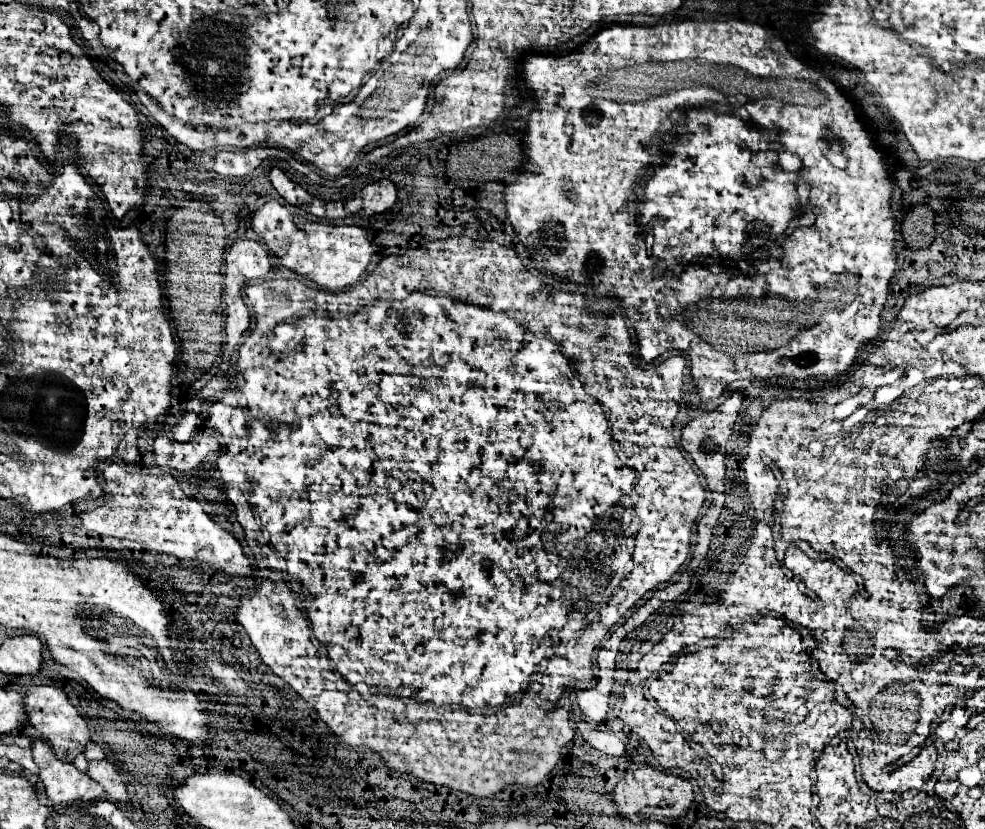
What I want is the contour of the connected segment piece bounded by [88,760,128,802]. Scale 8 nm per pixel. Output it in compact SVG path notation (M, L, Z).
M108 760L90 762L88 776L92 780L96 780L98 784L102 784L102 788L106 790L106 794L108 794L110 800L114 800L114 802L126 802L128 800L126 786L124 786L118 770L114 768L114 764L110 764Z

